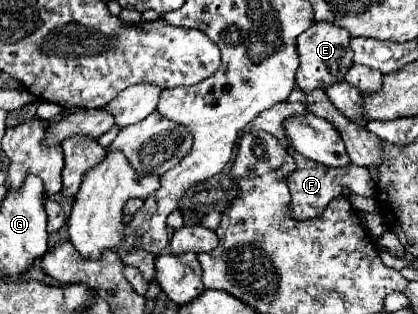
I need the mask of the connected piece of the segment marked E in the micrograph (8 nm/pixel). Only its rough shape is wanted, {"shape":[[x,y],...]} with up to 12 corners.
{"shape":[[316,22],[298,38],[296,86],[326,90],[352,66],[350,34]]}

